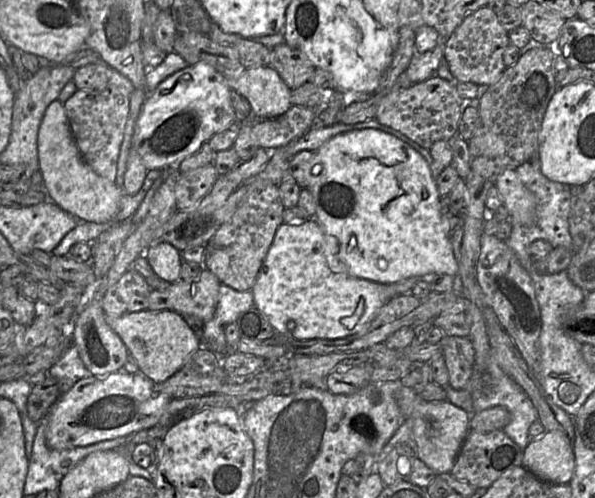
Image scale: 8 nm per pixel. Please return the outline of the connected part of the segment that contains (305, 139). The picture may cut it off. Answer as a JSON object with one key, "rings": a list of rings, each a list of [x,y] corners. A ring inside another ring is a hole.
{"rings":[[[372,120],[352,125],[335,123],[330,126],[325,126],[318,129],[310,128],[305,135],[285,146],[285,148],[287,148],[287,157],[292,158],[296,153],[303,150],[316,152],[329,139],[336,135],[367,128],[380,130],[380,126],[383,125],[380,123],[377,124],[376,121]]]}

